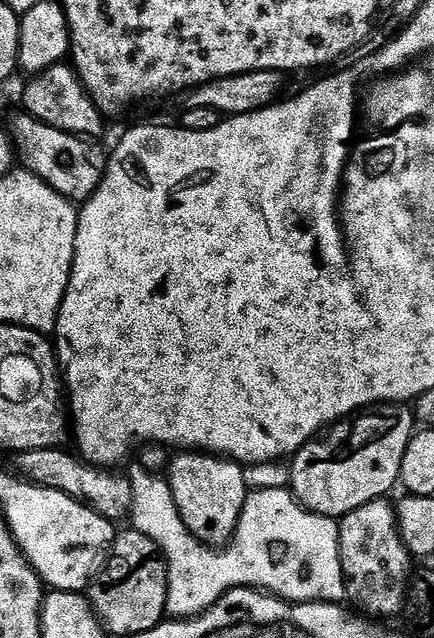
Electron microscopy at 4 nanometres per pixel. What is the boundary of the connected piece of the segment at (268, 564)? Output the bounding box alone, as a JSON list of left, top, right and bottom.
[128,466,346,619]

